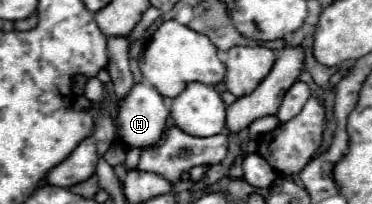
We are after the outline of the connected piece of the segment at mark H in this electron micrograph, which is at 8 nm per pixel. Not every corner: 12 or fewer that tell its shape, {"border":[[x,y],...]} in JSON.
{"border":[[136,83],[118,107],[118,137],[154,145],[170,111],[152,85]]}

